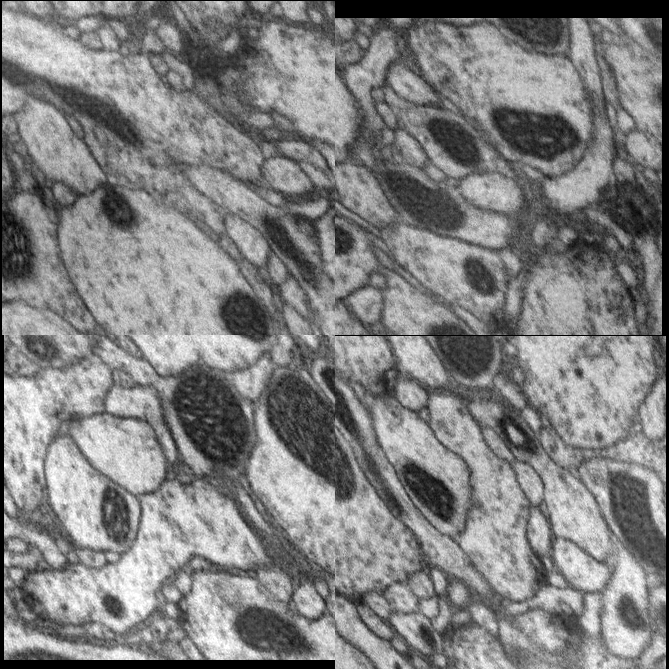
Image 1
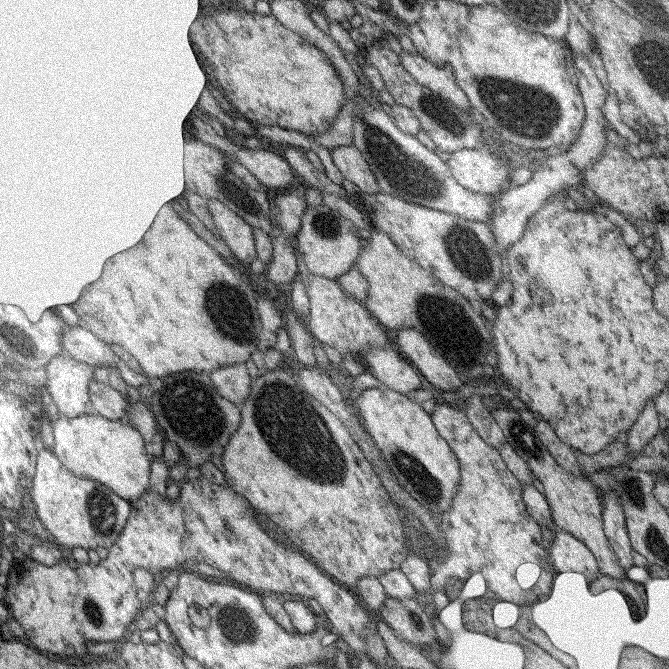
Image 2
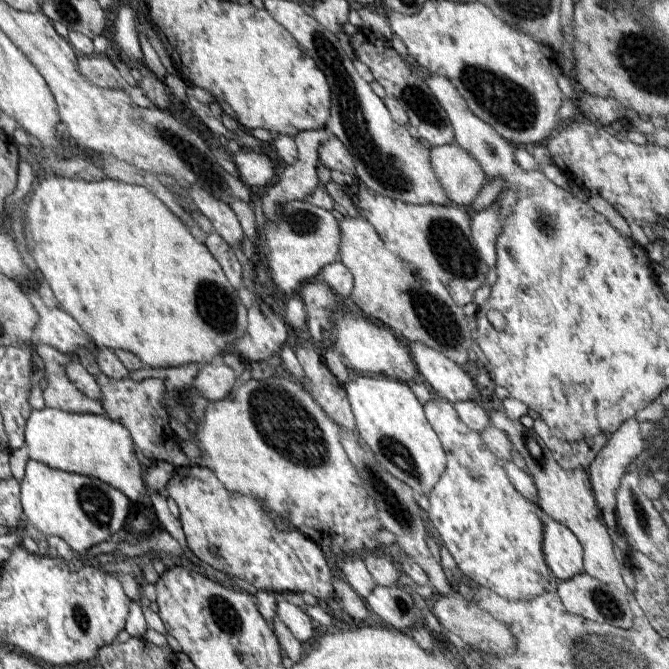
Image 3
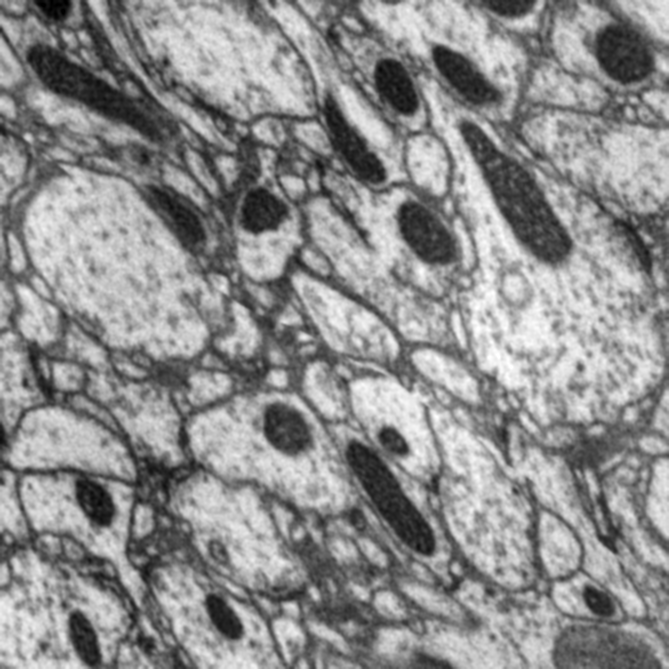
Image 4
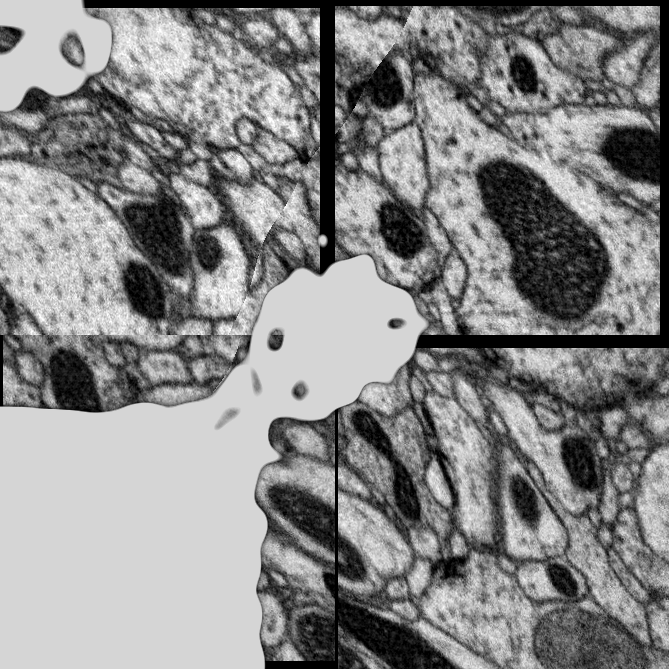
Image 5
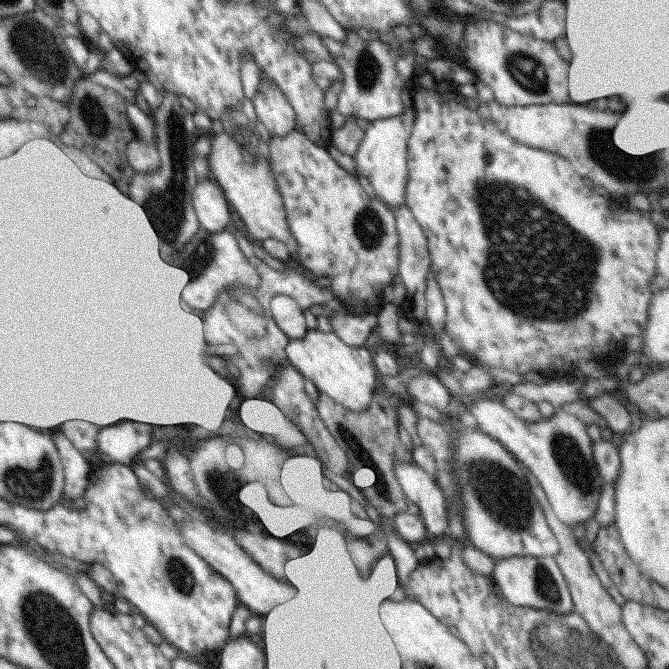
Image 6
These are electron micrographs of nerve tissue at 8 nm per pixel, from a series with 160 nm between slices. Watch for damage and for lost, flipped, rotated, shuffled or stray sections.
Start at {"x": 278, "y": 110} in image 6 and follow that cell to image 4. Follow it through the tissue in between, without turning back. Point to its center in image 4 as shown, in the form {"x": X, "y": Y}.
{"x": 310, "y": 133}

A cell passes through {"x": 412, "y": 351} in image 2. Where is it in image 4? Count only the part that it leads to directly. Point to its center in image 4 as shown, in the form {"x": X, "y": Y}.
{"x": 440, "y": 369}

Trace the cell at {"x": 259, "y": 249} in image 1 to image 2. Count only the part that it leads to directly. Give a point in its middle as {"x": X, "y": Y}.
{"x": 237, "y": 233}

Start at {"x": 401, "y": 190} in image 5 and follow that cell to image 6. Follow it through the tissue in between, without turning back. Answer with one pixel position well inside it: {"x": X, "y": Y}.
{"x": 383, "y": 154}

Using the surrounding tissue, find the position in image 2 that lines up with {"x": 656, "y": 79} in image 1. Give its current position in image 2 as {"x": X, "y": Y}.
{"x": 664, "y": 62}

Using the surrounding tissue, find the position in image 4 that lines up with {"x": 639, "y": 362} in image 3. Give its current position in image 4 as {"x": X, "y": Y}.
{"x": 629, "y": 355}

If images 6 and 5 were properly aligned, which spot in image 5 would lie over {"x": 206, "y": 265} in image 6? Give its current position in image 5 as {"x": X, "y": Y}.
{"x": 191, "y": 271}

